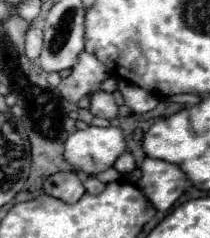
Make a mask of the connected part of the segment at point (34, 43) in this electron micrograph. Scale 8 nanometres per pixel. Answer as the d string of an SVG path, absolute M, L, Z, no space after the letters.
M30 27L26 33L26 55L30 59L36 59L42 51L42 29Z

